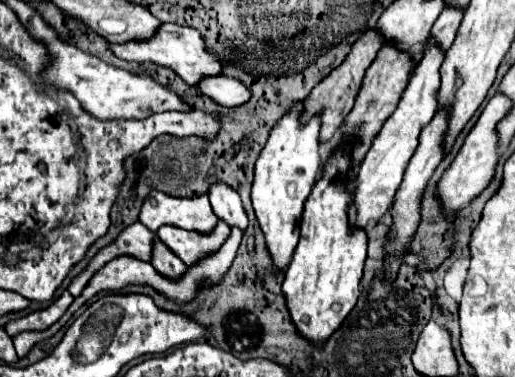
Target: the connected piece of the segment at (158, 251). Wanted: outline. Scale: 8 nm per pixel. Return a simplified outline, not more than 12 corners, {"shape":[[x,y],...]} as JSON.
{"shape":[[154,236],[152,264],[166,276],[178,276],[186,264]]}

